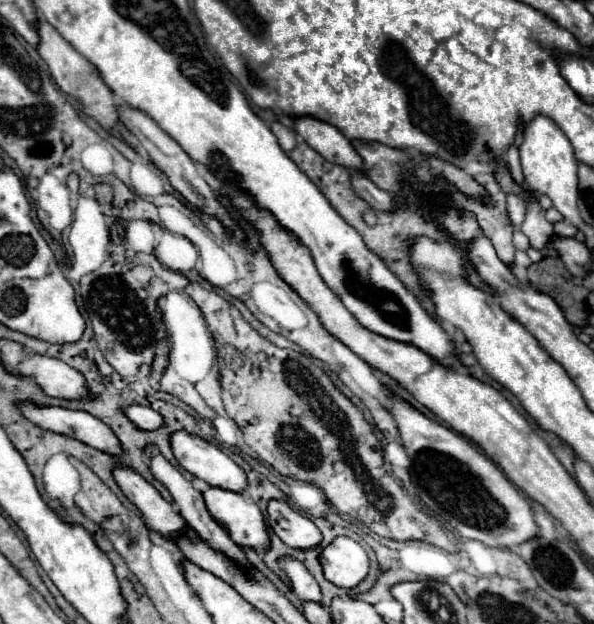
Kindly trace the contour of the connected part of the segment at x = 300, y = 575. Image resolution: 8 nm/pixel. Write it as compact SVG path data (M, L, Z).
M282 559L282 569L288 573L290 581L292 581L292 591L302 599L302 601L316 601L320 603L322 593L320 587L316 583L316 579L310 575L310 571L306 571L306 567L296 561L296 559Z

